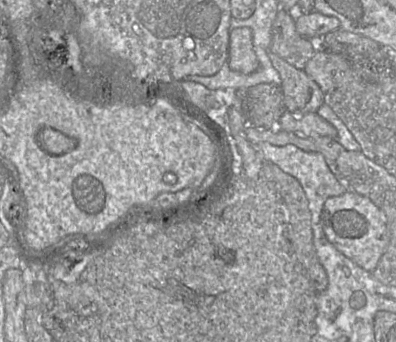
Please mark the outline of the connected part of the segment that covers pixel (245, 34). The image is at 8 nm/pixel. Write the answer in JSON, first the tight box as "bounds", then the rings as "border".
{"bounds":[228,27,259,75],"border":[[[239,27],[230,30],[228,65],[231,70],[246,75],[258,69],[259,61],[253,49],[250,28]]]}

